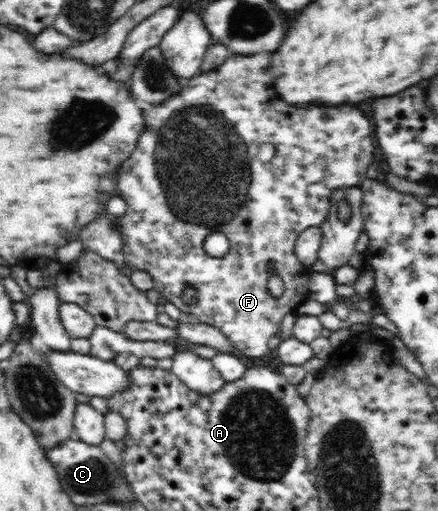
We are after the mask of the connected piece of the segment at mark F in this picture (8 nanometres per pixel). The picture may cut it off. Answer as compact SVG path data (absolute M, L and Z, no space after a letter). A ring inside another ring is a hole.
M261 51L252 57L242 57L241 54L230 56L215 70L202 72L188 80L186 87L182 87L176 95L172 95L172 101L168 101L166 109L164 103L154 105L150 109L144 109L144 117L148 117L148 129L140 135L140 143L136 145L136 151L130 155L124 165L120 165L118 173L118 197L126 202L126 212L118 218L121 228L123 245L123 262L132 270L148 272L153 277L155 290L162 295L163 302L173 303L184 315L195 315L203 324L208 324L224 333L224 336L232 342L232 346L242 358L261 358L269 353L268 341L277 333L285 315L296 313L298 305L309 298L308 271L305 265L300 264L295 254L297 237L305 229L312 226L320 226L326 221L331 210L332 194L339 189L358 187L361 178L366 175L368 167L373 163L374 149L376 149L375 137L372 132L372 123L364 112L350 104L344 104L337 108L316 107L310 109L294 109L288 107L282 99L278 99L268 73L268 57L270 51ZM210 232L220 232L226 235L230 247L228 253L222 257L214 257L204 249L204 240ZM274 261L274 267L282 278L284 289L280 296L272 296L268 290L268 267L266 263ZM186 287L193 287L198 291L197 304L186 306L182 302L182 291Z

